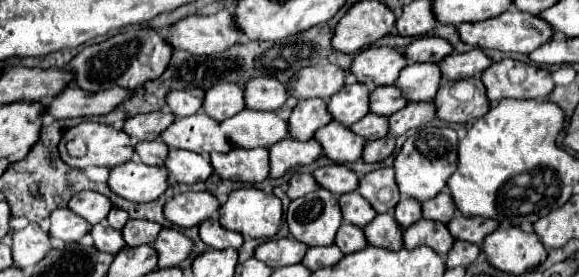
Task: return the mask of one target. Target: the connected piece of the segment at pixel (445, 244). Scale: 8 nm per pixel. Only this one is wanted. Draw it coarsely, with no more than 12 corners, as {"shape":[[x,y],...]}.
{"shape":[[420,219],[402,233],[406,249],[426,245],[440,257],[454,245],[446,225]]}

